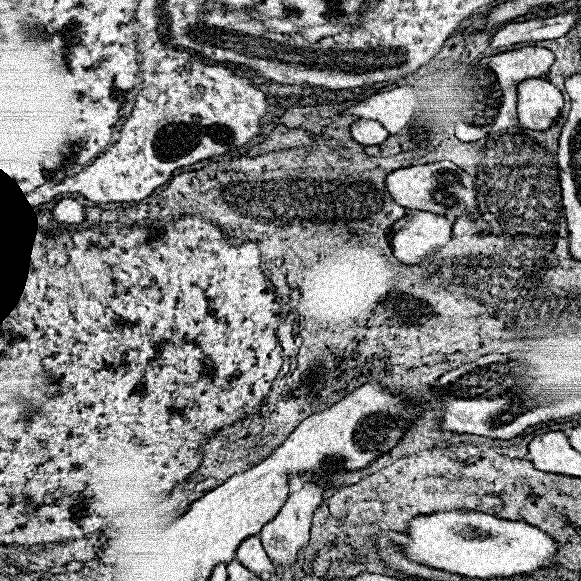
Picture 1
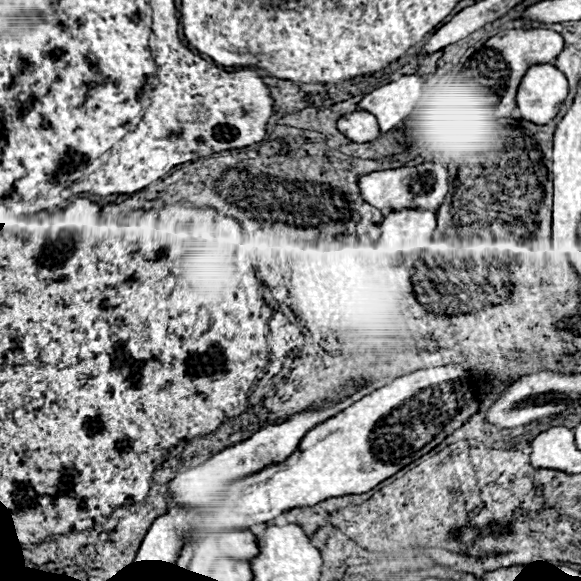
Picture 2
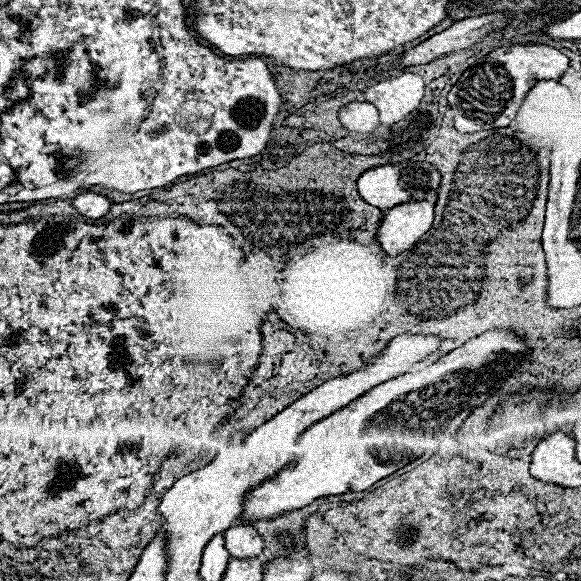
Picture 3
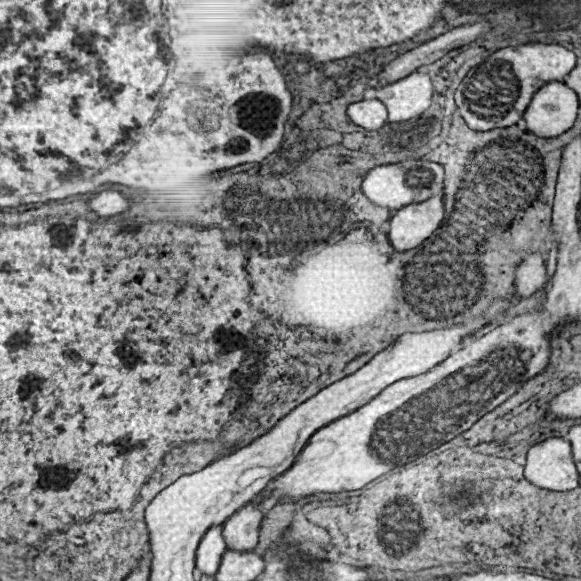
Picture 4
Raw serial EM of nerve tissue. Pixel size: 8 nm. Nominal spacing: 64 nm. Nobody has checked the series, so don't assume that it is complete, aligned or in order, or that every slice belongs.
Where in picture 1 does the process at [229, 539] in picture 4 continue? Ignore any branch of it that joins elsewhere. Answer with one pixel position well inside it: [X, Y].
[252, 553]

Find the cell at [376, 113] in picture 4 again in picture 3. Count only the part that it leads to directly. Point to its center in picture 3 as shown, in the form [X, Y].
[362, 119]

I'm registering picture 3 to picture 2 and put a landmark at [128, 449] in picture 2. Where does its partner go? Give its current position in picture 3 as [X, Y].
[132, 448]

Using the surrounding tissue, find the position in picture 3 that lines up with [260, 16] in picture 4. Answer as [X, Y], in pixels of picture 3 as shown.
[254, 16]

